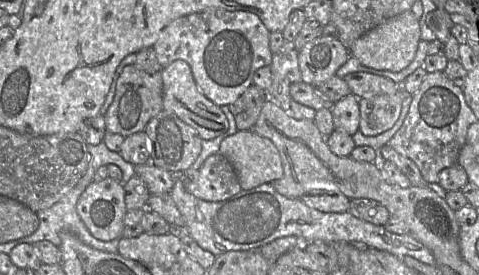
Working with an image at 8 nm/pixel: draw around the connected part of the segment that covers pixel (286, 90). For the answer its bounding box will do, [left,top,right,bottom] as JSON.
[267,40,316,120]

